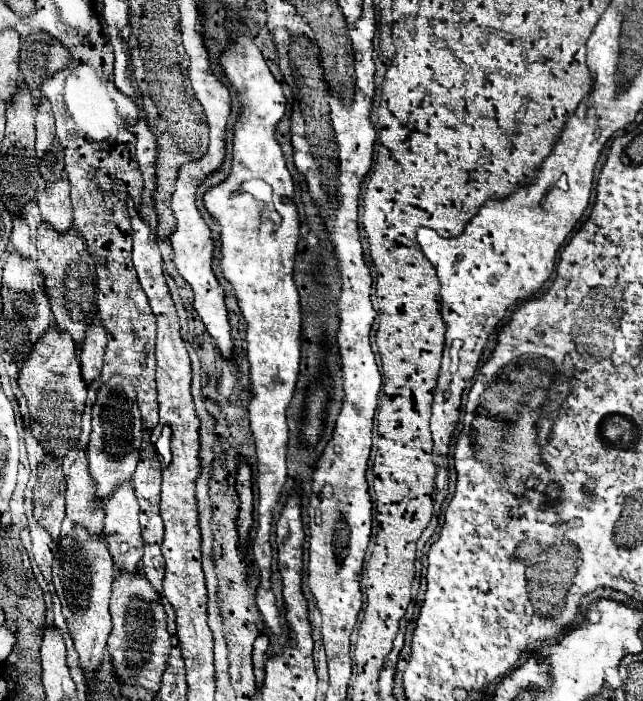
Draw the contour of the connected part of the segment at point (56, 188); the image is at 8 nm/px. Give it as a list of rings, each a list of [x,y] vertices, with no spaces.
[[[56,180],[52,184],[46,184],[46,190],[36,196],[36,202],[42,212],[42,222],[50,224],[58,234],[66,234],[72,228],[68,180]]]

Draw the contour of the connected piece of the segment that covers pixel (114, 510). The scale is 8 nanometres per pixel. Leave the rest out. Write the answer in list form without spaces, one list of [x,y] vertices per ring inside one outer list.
[[[130,482],[122,484],[112,494],[112,498],[104,502],[104,512],[106,512],[106,518],[104,518],[104,530],[100,536],[108,544],[108,552],[112,554],[116,570],[126,572],[126,574],[136,574],[142,562],[142,534],[140,534],[140,524],[138,524],[138,500],[134,496]]]

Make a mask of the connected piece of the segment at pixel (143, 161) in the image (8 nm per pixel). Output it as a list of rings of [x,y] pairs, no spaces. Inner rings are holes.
[[[140,112],[140,120],[136,126],[130,128],[136,138],[138,138],[138,144],[136,144],[136,160],[140,164],[140,172],[142,172],[142,178],[154,178],[154,162],[156,162],[156,138],[154,134],[150,132],[146,120],[144,120],[144,112]]]

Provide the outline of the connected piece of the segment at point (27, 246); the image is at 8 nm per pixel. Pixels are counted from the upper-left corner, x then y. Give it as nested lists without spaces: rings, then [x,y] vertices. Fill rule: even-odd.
[[[15,216],[12,223],[11,242],[14,248],[20,252],[23,258],[34,260],[37,257],[37,249],[31,243],[29,227],[23,216]]]

